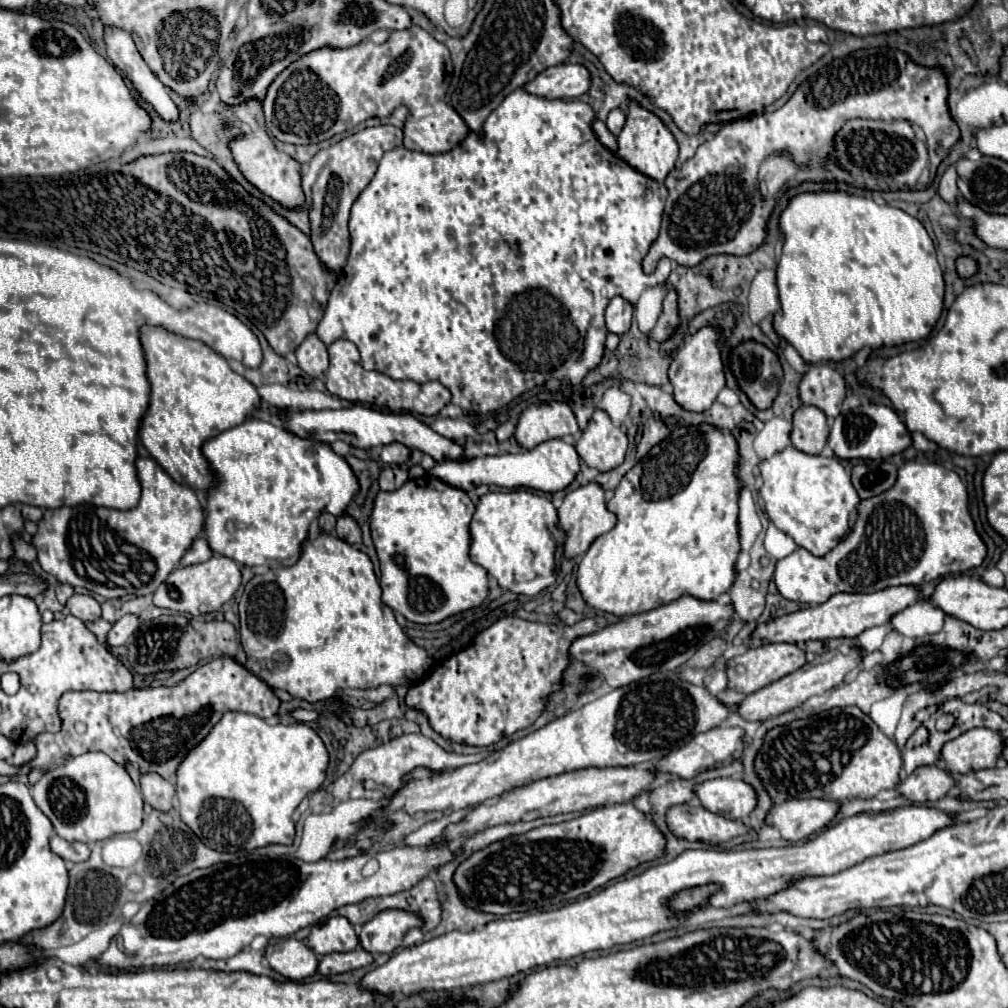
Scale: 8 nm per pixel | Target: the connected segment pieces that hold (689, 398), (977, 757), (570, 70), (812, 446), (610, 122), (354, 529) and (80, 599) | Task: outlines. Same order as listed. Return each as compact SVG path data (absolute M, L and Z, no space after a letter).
M701 328L677 350L675 358L671 360L669 382L673 386L673 398L683 410L689 410L689 412L709 410L717 394L725 388L725 374L723 374L721 352L719 352L717 340L719 340L717 328Z
M973 728L941 748L941 762L953 776L993 768L1001 758L1003 738L989 728Z
M557 64L533 78L533 82L527 82L523 88L529 94L541 96L541 98L575 98L579 94L585 94L589 90L589 72L581 64Z
M801 406L793 414L791 444L805 454L821 454L827 444L829 424L817 406Z
M619 108L617 110L611 110L609 112L609 118L607 118L607 128L611 130L613 136L619 136L623 124L625 124L625 114Z
M349 514L337 516L335 532L337 532L337 536L339 536L341 540L345 540L345 542L349 542L349 544L361 542L361 528L359 528L359 524L357 524Z
M73 594L65 608L69 610L69 614L73 614L75 618L81 618L85 624L87 622L97 622L101 618L101 606L93 596L87 594Z

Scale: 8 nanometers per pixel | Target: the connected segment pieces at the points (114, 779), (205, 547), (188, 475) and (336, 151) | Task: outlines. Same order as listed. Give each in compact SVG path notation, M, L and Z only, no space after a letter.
M87 752L43 774L31 788L39 810L51 820L55 832L69 842L97 842L113 834L135 832L143 822L143 798L127 770L103 752Z
M197 538L191 548L185 552L185 556L181 558L181 566L191 566L191 564L199 564L199 562L205 562L213 556L209 544L205 538Z
M149 324L141 326L139 338L151 384L139 440L173 480L207 492L215 484L215 478L201 452L203 442L249 418L259 404L259 394L251 382L227 366L221 354L199 340Z
M373 126L359 130L335 146L329 146L327 150L319 150L309 168L303 174L303 192L307 200L309 210L309 222L311 222L311 234L309 240L313 242L315 254L321 258L321 264L325 270L339 274L345 266L345 260L349 256L349 210L355 198L361 194L361 190L371 182L371 178L377 172L379 160L387 150L403 146L403 130L397 126Z

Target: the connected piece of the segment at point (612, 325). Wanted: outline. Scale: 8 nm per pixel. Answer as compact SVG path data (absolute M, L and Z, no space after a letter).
M615 296L605 312L605 320L607 320L607 330L613 334L625 334L631 328L631 318L633 318L633 306L625 300Z

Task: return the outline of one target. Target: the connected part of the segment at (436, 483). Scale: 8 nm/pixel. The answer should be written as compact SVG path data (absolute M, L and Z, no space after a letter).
M421 476L407 480L393 492L379 492L371 512L371 536L381 568L383 602L395 612L401 612L407 620L417 624L435 624L453 614L479 606L487 598L487 572L469 558L469 522L473 518L475 504L471 498L439 478Z

